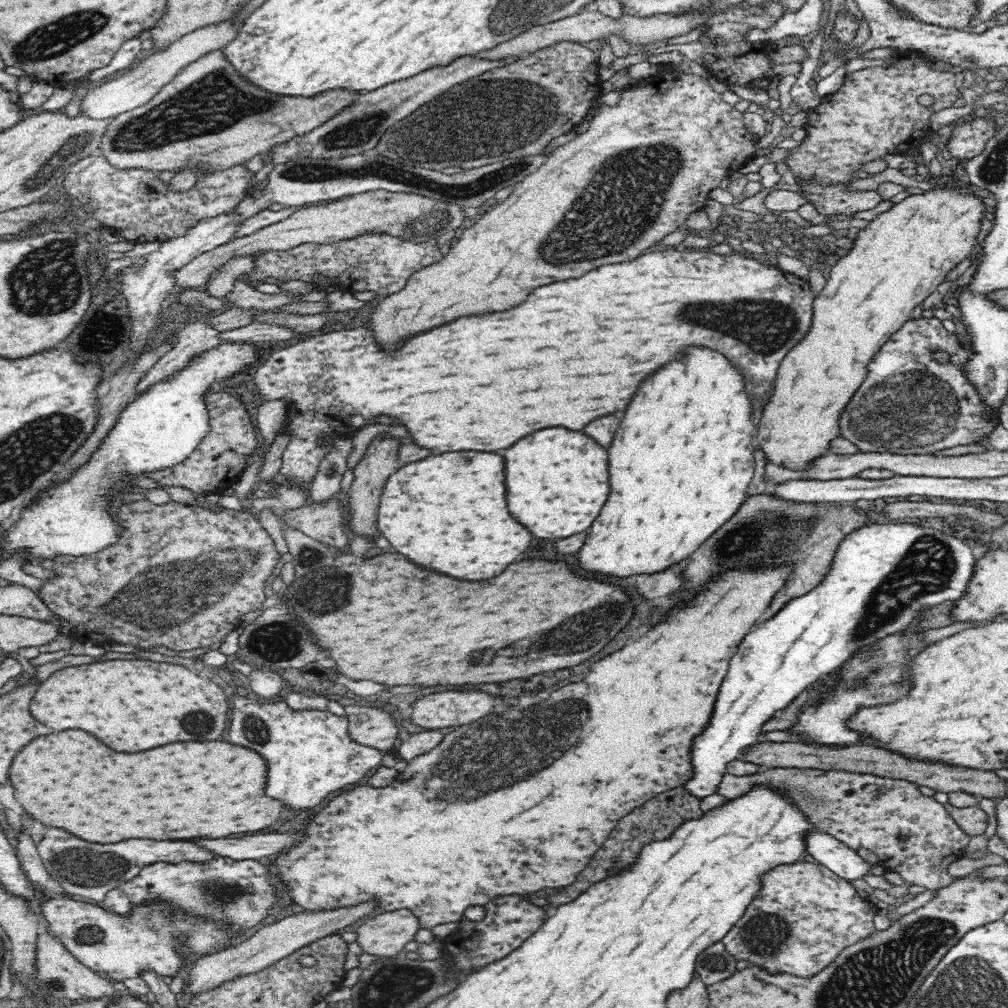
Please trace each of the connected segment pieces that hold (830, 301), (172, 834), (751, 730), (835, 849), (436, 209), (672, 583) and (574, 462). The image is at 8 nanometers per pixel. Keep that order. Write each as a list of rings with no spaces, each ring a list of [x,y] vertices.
[[[964,179],[951,181],[952,188],[949,190],[926,191],[923,195],[911,195],[896,203],[890,210],[871,220],[871,224],[859,232],[852,246],[841,254],[837,263],[828,267],[830,277],[812,302],[814,318],[808,330],[810,334],[806,334],[802,342],[784,356],[784,362],[780,362],[774,392],[764,406],[758,424],[758,446],[772,464],[802,472],[812,466],[810,462],[814,458],[820,458],[828,452],[828,444],[840,436],[840,414],[858,386],[864,382],[870,360],[875,358],[892,334],[911,318],[911,310],[922,304],[936,290],[936,286],[944,282],[946,274],[972,252],[980,232],[980,220],[984,218],[988,206],[982,197],[976,197],[968,190],[968,184],[964,184],[962,189],[954,185],[962,186],[962,181]]]
[[[64,730],[58,734],[48,734],[32,740],[32,744],[28,744],[16,756],[9,773],[9,782],[16,788],[16,800],[28,814],[32,814],[44,826],[66,828],[68,832],[88,842],[120,842],[126,838],[152,838],[152,840],[224,838],[230,834],[256,832],[268,828],[280,818],[280,812],[284,808],[282,802],[274,804],[276,800],[264,794],[268,780],[268,766],[264,758],[260,758],[260,754],[244,746],[218,742],[218,740],[172,742],[166,746],[158,746],[156,750],[122,754],[108,748],[106,744],[102,744],[98,738],[94,738],[84,730]]]
[[[910,519],[907,522],[870,524],[850,532],[846,540],[840,542],[830,564],[830,572],[818,588],[788,602],[774,618],[756,624],[742,640],[738,648],[740,652],[732,656],[728,664],[730,668],[720,686],[720,694],[716,696],[716,706],[708,724],[692,738],[688,752],[692,776],[684,782],[682,791],[699,799],[714,794],[720,778],[726,774],[728,762],[738,759],[744,748],[761,741],[762,726],[778,710],[789,706],[812,682],[836,670],[860,646],[868,646],[874,640],[904,631],[916,616],[918,608],[936,606],[946,600],[959,601],[966,594],[973,577],[975,561],[969,544],[965,545],[948,528],[930,520],[924,523],[919,519]]]
[[[816,829],[806,838],[806,846],[808,846],[808,855],[813,856],[840,878],[849,881],[864,879],[874,865],[858,856],[857,850]]]
[[[368,190],[332,202],[318,202],[297,208],[287,218],[275,224],[264,226],[249,235],[228,240],[226,244],[204,252],[186,266],[179,268],[173,275],[177,286],[199,289],[208,282],[214,270],[222,268],[234,257],[255,258],[261,253],[287,251],[306,243],[332,244],[349,241],[362,235],[390,235],[421,244],[431,237],[453,230],[456,222],[464,222],[464,213],[460,214],[459,202],[445,203],[413,192]]]
[[[688,558],[678,562],[678,566],[672,566],[672,568],[668,566],[662,572],[654,572],[650,576],[634,576],[634,590],[638,590],[648,600],[666,596],[684,584],[684,580],[680,576],[682,576],[682,570],[686,568],[686,564],[688,564]]]
[[[562,426],[532,432],[504,454],[508,510],[538,538],[568,538],[596,520],[604,506],[608,484],[608,454],[590,436]]]

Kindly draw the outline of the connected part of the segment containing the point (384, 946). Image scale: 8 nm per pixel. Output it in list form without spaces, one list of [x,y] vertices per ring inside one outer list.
[[[409,909],[384,911],[379,916],[372,915],[358,928],[357,943],[366,954],[373,954],[378,957],[396,957],[404,953],[404,946],[414,940],[414,936],[420,928],[418,917]]]

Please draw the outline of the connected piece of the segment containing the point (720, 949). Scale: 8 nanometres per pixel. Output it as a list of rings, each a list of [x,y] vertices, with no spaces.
[[[722,941],[715,942],[699,954],[695,973],[706,986],[732,977],[737,972],[736,959],[726,951]]]

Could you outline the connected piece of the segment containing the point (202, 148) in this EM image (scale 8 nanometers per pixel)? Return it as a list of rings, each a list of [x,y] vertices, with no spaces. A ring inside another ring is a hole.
[[[215,50],[186,66],[144,106],[117,115],[102,137],[99,153],[116,168],[162,170],[170,176],[201,164],[200,170],[206,169],[206,173],[220,172],[236,164],[245,164],[252,156],[262,156],[275,145],[322,126],[361,94],[362,90],[351,88],[332,88],[314,96],[276,94],[248,82],[228,62],[223,50]]]

